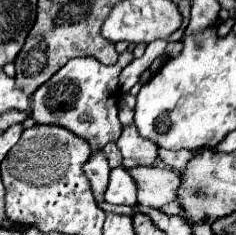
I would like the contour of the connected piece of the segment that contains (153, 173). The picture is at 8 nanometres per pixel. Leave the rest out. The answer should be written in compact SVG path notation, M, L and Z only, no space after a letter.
M138 166L128 170L138 184L138 204L150 208L162 208L176 200L176 190L180 188L180 176L174 170L160 166Z

